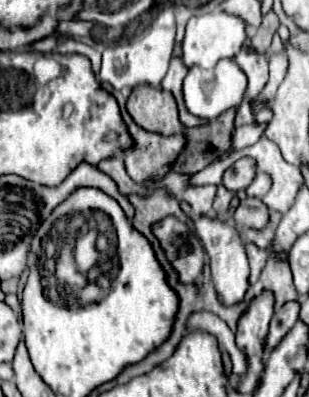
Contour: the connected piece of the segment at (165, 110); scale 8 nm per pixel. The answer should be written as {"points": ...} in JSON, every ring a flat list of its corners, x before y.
{"points":[[135,87,127,99,127,113,145,131,161,135,175,135,185,131,177,115,177,105,173,103,173,95,159,87]]}

